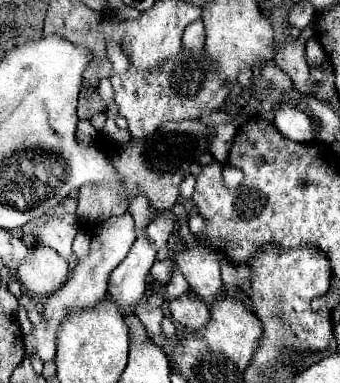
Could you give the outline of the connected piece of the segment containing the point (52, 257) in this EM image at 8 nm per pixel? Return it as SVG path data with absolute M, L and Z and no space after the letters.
M38 246L18 266L18 282L32 294L50 296L64 286L68 274L68 260L56 250Z

